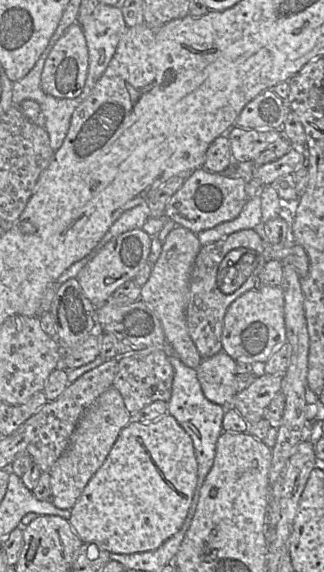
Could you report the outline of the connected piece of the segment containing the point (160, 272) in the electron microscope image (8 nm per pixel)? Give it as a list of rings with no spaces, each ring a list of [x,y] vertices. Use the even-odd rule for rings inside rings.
[[[183,226],[174,227],[163,242],[162,252],[153,264],[148,281],[141,286],[141,300],[159,317],[166,340],[186,366],[196,369],[204,359],[192,341],[186,323],[191,272],[202,244],[196,233]]]

